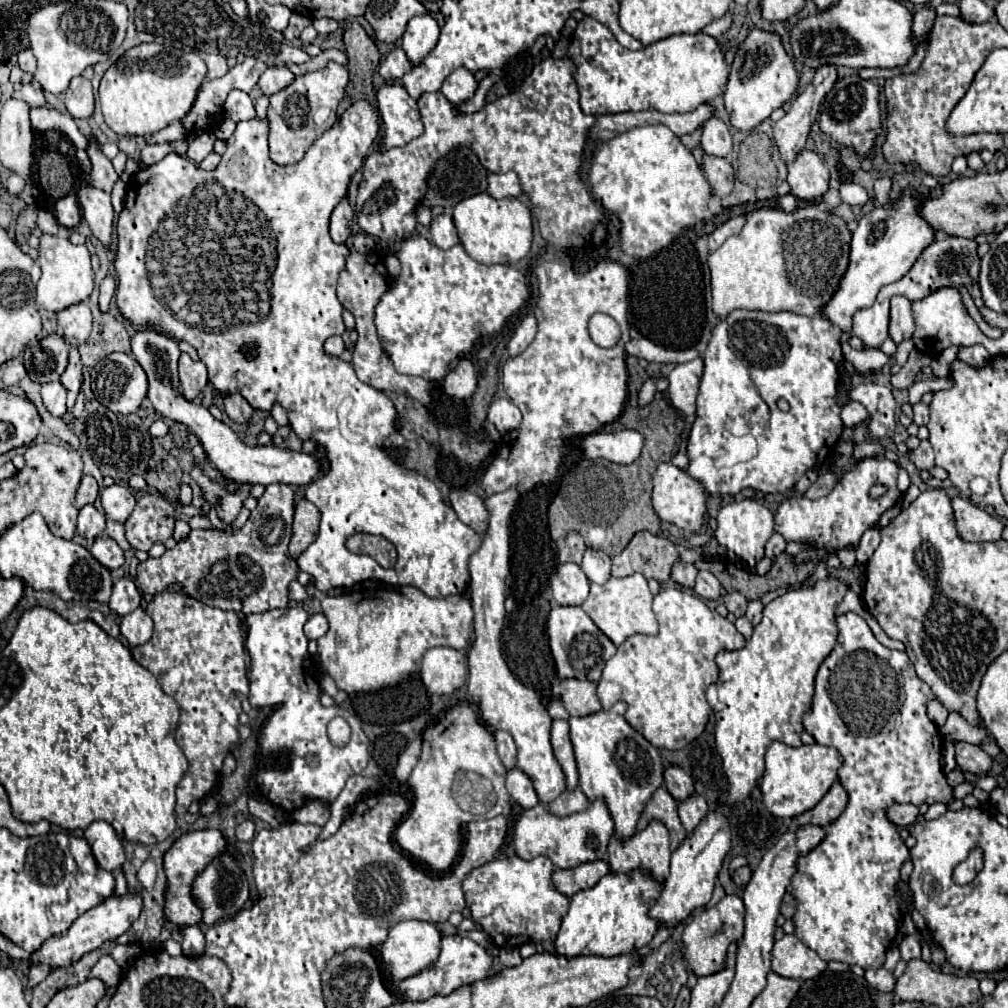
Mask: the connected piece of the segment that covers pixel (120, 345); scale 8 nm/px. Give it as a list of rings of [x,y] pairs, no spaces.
[[[102,260],[100,270],[96,272],[96,288],[90,294],[90,310],[94,314],[94,328],[86,344],[78,346],[82,356],[82,364],[92,368],[98,360],[106,358],[112,352],[130,352],[130,336],[118,316],[110,316],[108,312],[98,310],[98,286],[108,272],[108,262]]]

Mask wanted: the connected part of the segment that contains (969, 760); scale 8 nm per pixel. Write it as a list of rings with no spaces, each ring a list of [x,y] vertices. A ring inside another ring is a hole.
[[[958,742],[956,744],[956,764],[964,772],[970,772],[974,776],[984,776],[992,766],[992,758],[980,746]]]

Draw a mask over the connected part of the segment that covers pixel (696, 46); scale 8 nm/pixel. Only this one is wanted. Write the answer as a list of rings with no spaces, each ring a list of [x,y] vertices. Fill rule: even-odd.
[[[584,18],[570,42],[568,58],[576,64],[576,82],[584,114],[618,114],[638,110],[686,114],[720,96],[728,82],[722,46],[708,34],[674,34],[642,50],[628,50],[594,18]]]

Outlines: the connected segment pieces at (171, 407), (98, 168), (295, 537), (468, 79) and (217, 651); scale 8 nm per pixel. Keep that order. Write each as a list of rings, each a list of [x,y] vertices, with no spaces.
[[[152,328],[140,330],[132,338],[132,354],[136,356],[138,364],[144,368],[148,376],[148,398],[154,404],[156,412],[168,420],[186,424],[200,438],[210,462],[230,480],[242,484],[264,484],[264,486],[274,482],[302,486],[312,482],[312,478],[318,474],[318,462],[310,454],[282,450],[278,446],[246,446],[230,426],[216,420],[202,404],[188,402],[180,394],[180,378],[178,378],[180,350],[174,338],[156,332]]]
[[[88,138],[88,150],[86,152],[88,152],[88,158],[92,162],[92,174],[90,174],[92,180],[90,180],[90,184],[110,192],[114,182],[118,180],[118,174],[114,172],[112,162],[100,150],[100,144],[96,142],[96,138]]]
[[[302,498],[296,504],[296,512],[294,512],[294,524],[292,524],[292,540],[290,540],[290,556],[298,558],[318,536],[318,522],[320,522],[320,514],[318,508],[308,502],[306,498]]]
[[[458,68],[444,80],[440,90],[450,104],[460,106],[462,102],[466,102],[474,96],[476,86],[478,86],[478,82],[474,80],[474,76],[466,68]]]
[[[170,584],[164,592],[158,592],[152,598],[152,602],[148,602],[146,612],[154,620],[154,634],[146,644],[132,648],[132,656],[136,658],[138,664],[142,664],[146,670],[150,670],[156,676],[162,690],[168,696],[172,696],[180,704],[180,710],[184,712],[180,714],[178,728],[176,728],[176,742],[188,760],[188,770],[176,786],[176,812],[184,814],[194,800],[202,800],[212,792],[222,762],[226,754],[230,754],[230,746],[238,740],[238,726],[240,726],[238,716],[242,712],[240,704],[242,698],[248,696],[244,638],[242,638],[240,618],[236,612],[220,610],[188,596],[182,584]]]

